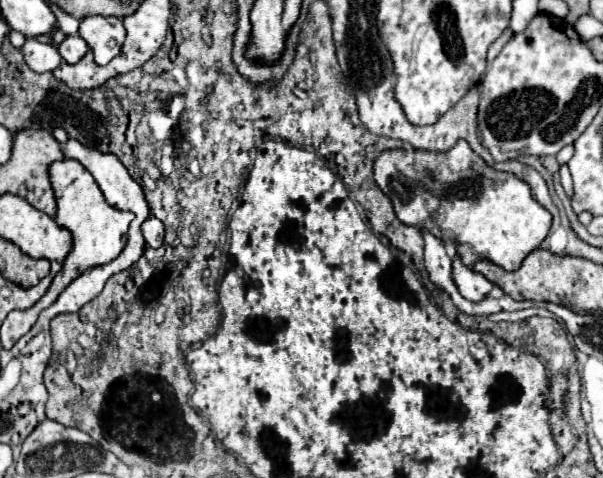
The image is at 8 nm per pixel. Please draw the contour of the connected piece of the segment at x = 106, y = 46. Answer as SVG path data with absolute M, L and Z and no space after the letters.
M84 17L80 37L88 43L98 65L108 65L122 49L124 25L120 17Z

